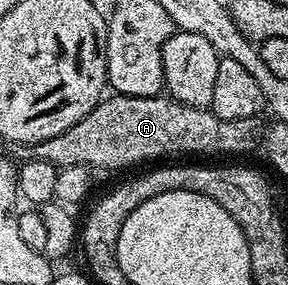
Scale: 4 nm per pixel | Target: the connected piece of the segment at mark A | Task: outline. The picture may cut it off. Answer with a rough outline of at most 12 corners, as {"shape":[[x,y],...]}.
{"shape":[[113,93],[33,142],[57,168],[244,154],[256,118]]}

